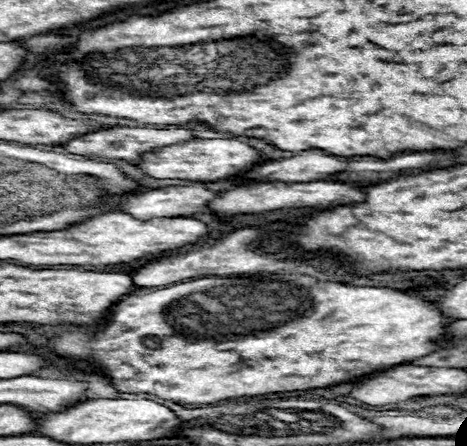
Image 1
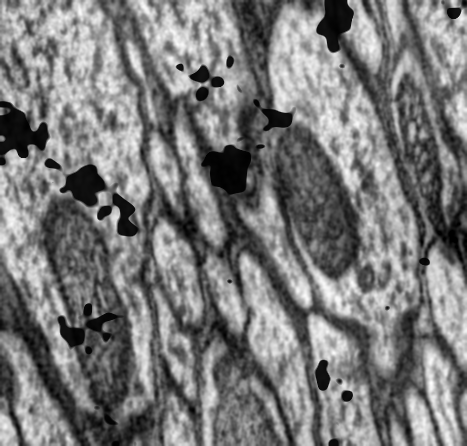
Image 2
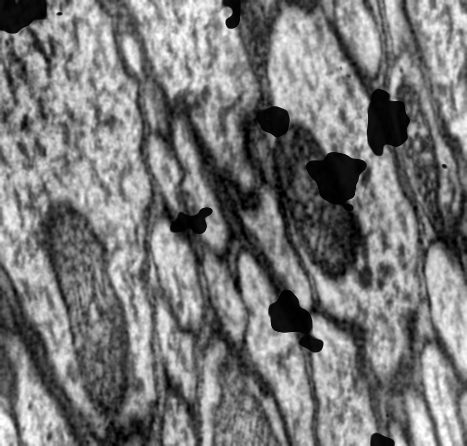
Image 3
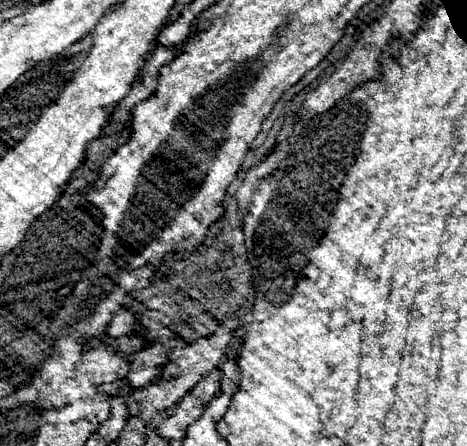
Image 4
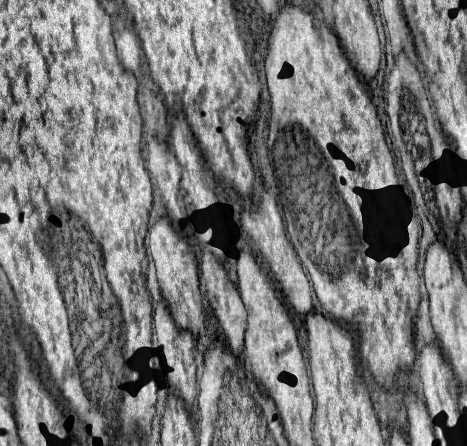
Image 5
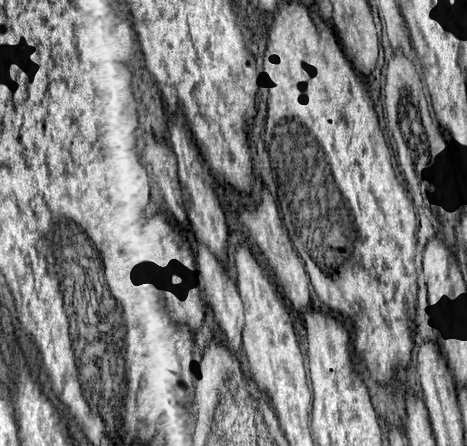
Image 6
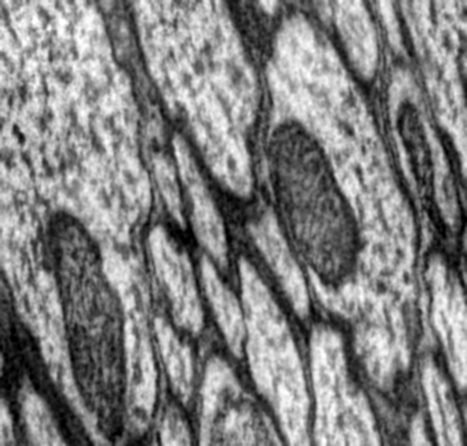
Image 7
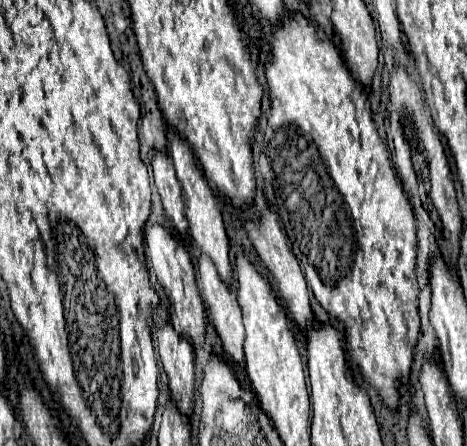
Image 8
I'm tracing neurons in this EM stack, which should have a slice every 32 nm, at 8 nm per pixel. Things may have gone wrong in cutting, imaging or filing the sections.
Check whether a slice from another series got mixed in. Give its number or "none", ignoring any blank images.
4

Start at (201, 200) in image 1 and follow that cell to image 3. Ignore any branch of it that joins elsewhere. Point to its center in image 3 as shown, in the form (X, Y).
(224, 294)

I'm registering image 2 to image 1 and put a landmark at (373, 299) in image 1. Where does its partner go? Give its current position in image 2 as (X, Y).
(279, 71)

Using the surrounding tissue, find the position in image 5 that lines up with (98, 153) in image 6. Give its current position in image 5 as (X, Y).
(95, 147)

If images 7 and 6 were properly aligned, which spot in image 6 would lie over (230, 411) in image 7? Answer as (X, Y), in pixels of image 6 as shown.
(228, 405)

